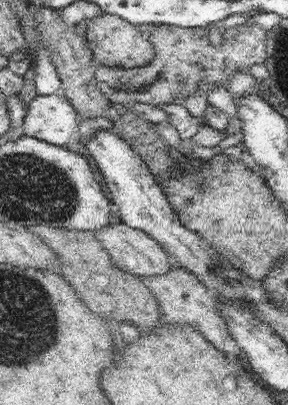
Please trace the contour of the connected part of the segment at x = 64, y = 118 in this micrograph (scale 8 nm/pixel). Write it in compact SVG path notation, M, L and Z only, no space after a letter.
M37 95L29 103L22 128L26 136L63 146L75 138L79 119L66 97Z

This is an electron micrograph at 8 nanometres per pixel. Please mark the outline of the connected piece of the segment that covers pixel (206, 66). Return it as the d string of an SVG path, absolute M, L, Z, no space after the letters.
M248 20L245 24L240 24L238 28L221 28L222 42L220 45L212 44L209 33L205 27L189 28L163 23L152 23L152 30L147 34L146 40L152 45L152 58L144 65L138 67L118 67L104 65L96 69L98 76L98 86L102 92L113 103L120 103L125 110L134 111L134 104L138 102L149 103L157 106L164 104L180 103L194 96L196 92L204 92L207 98L212 91L227 88L228 81L240 74L251 74L250 70L254 66L267 65L268 62L268 32L270 29L264 28L256 20Z

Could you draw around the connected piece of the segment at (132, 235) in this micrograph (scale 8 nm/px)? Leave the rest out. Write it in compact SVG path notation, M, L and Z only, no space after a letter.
M120 222L92 230L96 240L124 271L137 275L160 274L170 268L161 243L138 228Z

